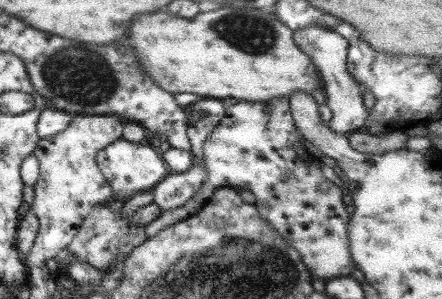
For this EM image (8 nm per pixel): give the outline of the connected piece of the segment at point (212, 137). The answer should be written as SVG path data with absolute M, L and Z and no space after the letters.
M274 98L268 100L266 105L270 107L268 112L265 111L265 104L258 101L253 104L247 101L240 101L236 105L225 104L225 114L202 144L206 178L202 182L200 190L184 205L163 211L155 220L144 225L144 234L149 238L167 225L182 221L186 217L192 217L212 197L216 188L243 189L254 195L253 205L258 209L260 217L268 221L270 229L274 229L281 239L284 239L292 249L298 251L301 263L311 277L316 277L326 283L334 277L351 276L356 267L351 261L350 249L348 249L349 215L344 210L342 192L338 186L324 178L320 168L313 166L314 160L304 148L303 137L294 127L288 109L288 98Z

